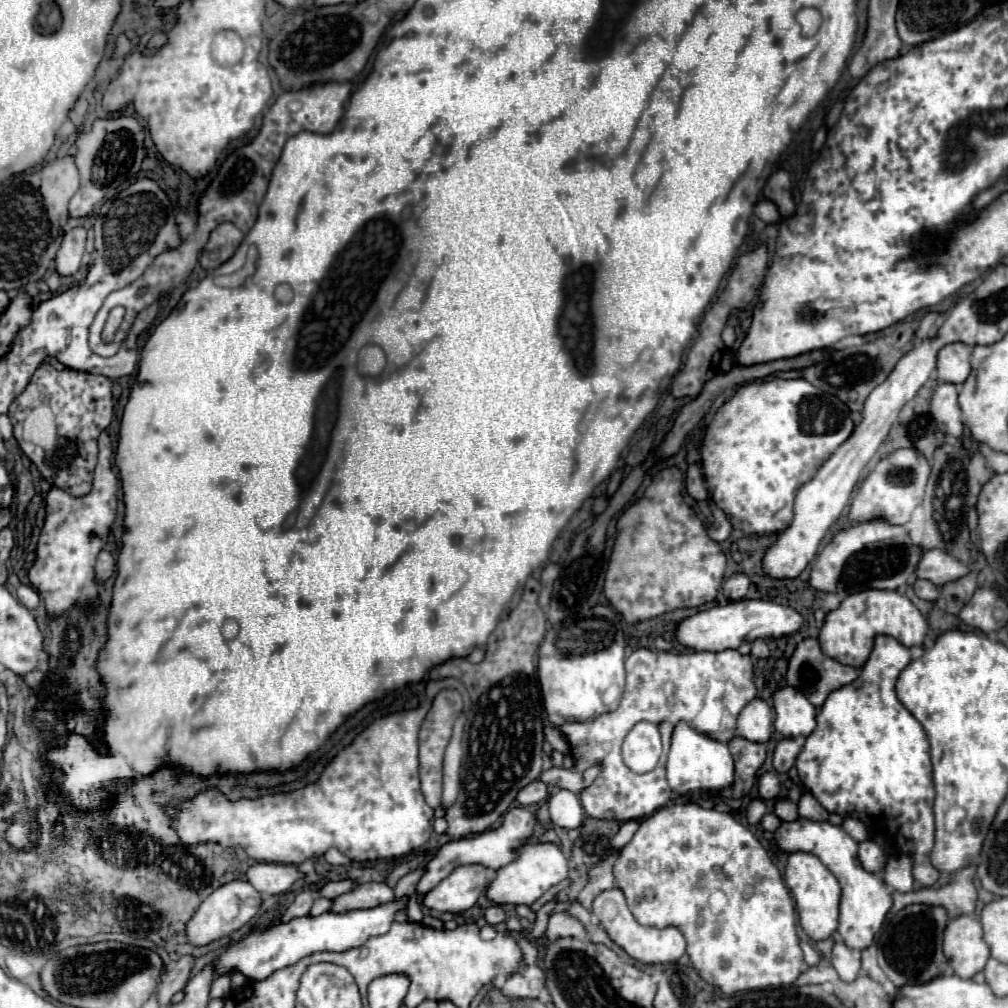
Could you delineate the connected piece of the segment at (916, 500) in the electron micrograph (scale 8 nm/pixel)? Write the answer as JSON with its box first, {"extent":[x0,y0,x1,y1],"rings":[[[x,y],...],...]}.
{"extent":[848,449,930,525],"rings":[[[900,449],[890,457],[884,457],[874,467],[874,471],[870,471],[868,477],[862,481],[856,497],[852,499],[848,519],[860,523],[874,517],[882,517],[894,525],[908,523],[912,511],[922,503],[928,475],[930,475],[930,465],[924,459],[924,455],[920,455],[920,451],[916,449]]]}

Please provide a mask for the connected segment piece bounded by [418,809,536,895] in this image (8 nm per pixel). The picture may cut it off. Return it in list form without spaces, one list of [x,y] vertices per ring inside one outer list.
[[[510,809],[506,813],[506,817],[504,817],[504,823],[498,829],[486,831],[486,833],[482,833],[478,837],[458,839],[458,841],[450,841],[446,845],[442,845],[436,851],[436,855],[424,865],[424,875],[420,877],[418,893],[420,895],[428,893],[432,887],[436,887],[444,877],[448,877],[460,865],[476,863],[476,865],[484,865],[488,869],[500,869],[500,867],[504,867],[506,863],[510,863],[516,857],[518,845],[522,845],[524,839],[534,833],[534,827],[536,827],[536,817],[532,813],[528,813],[526,809]]]

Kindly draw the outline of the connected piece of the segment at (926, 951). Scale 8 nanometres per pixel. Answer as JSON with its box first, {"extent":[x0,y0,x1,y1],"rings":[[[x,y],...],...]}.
{"extent":[878,905,948,987],"rings":[[[908,905],[886,923],[878,939],[878,965],[896,987],[926,983],[948,969],[948,959],[942,953],[942,931],[946,923],[948,915],[944,907],[928,905]]]}

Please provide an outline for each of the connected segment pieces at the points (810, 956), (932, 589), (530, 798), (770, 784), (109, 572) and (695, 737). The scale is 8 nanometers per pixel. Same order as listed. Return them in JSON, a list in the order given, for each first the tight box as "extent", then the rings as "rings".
[{"extent":[800,941,820,967],"rings":[[[800,941],[800,947],[802,947],[802,951],[804,951],[804,961],[812,967],[812,965],[816,965],[818,961],[820,961],[820,955],[818,955],[818,951],[808,943],[808,941]]]},{"extent":[914,579,938,601],"rings":[[[916,579],[914,583],[914,593],[920,597],[920,599],[926,599],[926,601],[936,601],[938,599],[938,587],[926,579]]]},{"extent":[516,781,548,805],"rings":[[[532,781],[528,783],[516,797],[522,805],[532,805],[532,803],[542,803],[548,799],[548,785],[542,781]]]},{"extent":[758,771,780,799],"rings":[[[774,771],[762,773],[758,777],[758,793],[762,799],[776,799],[780,795],[780,781]]]},{"extent":[96,551,116,581],"rings":[[[102,551],[96,561],[96,575],[100,581],[108,581],[116,571],[116,561],[108,551]]]},{"extent":[668,721,734,795],"rings":[[[680,721],[674,731],[672,731],[672,745],[668,753],[668,783],[674,793],[678,795],[688,795],[698,789],[726,789],[732,785],[734,779],[734,759],[728,751],[726,743],[720,743],[704,733],[694,731],[688,723]]]}]

